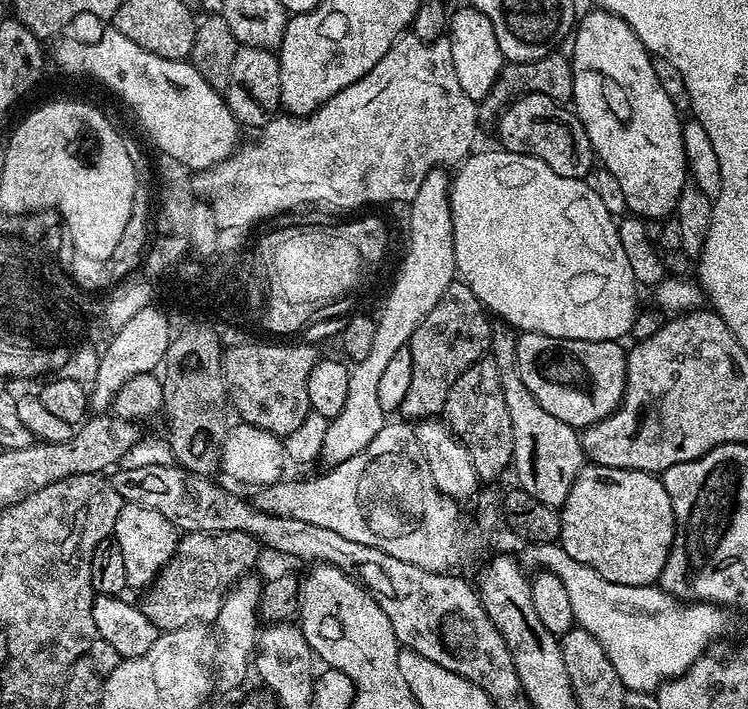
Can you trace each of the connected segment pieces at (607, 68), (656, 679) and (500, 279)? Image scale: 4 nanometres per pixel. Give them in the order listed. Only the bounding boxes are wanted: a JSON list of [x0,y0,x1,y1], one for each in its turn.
[[570,11,689,222],[518,542,728,693],[450,151,638,341]]

